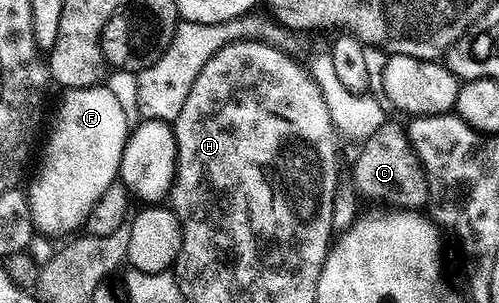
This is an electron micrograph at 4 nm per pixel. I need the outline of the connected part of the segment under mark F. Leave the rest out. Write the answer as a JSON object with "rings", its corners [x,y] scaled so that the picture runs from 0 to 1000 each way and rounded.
{"rings":[[[212,281],[194,287],[142,287],[122,304],[116,370],[108,380],[108,409],[100,419],[100,449],[92,459],[92,488],[84,498],[84,541],[68,578],[56,620],[62,716],[78,766],[94,762],[116,776],[122,762],[154,766],[170,739],[184,677],[200,663],[208,624],[238,587],[242,525],[255,449],[265,416],[251,399],[248,370],[232,333],[230,310]]]}

